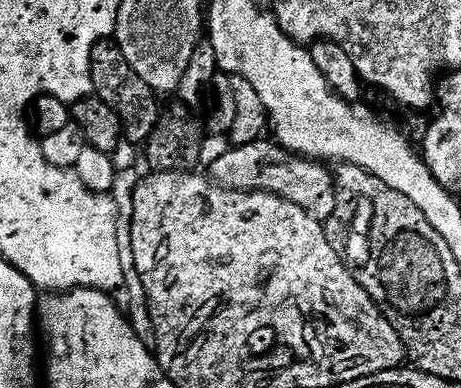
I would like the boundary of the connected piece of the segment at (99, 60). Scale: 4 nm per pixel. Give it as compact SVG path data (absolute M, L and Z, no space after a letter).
M105 40L99 42L92 53L92 88L95 97L100 98L120 117L122 130L125 135L132 138L147 139L148 133L156 127L160 120L162 107L159 106L156 91L130 68L126 56L122 56L115 41Z

